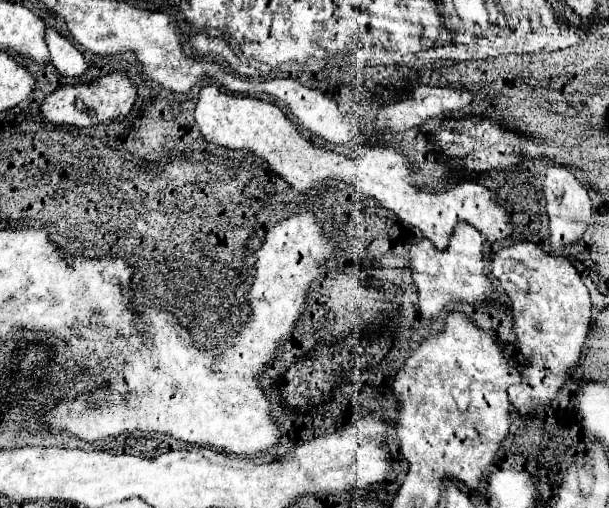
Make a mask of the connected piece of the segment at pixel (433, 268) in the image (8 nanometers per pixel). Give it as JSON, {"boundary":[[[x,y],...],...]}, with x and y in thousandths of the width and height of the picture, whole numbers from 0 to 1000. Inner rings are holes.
{"boundary":[[[768,445],[762,449],[762,484],[749,484],[759,480],[755,461],[752,472],[749,461],[739,465],[739,476],[729,492],[716,492],[716,484],[703,476],[703,469],[673,480],[673,531],[690,583],[690,614],[700,630],[719,626],[719,618],[742,594],[782,598],[814,591],[805,539],[798,535],[798,520],[791,512],[791,476],[791,461],[778,445]]]}

